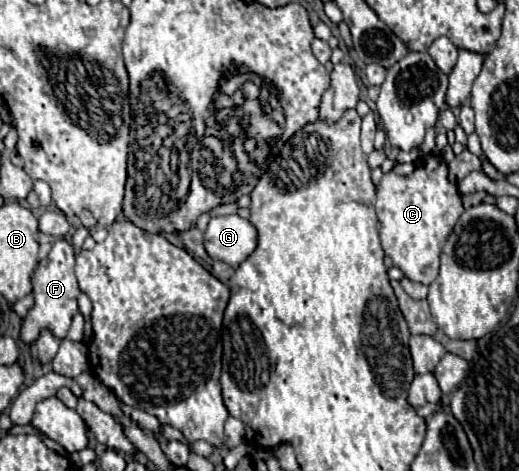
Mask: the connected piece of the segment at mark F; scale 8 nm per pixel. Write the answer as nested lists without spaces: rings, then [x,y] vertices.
[[[57,239],[53,243],[53,249],[49,251],[49,255],[39,261],[39,265],[35,267],[35,271],[31,275],[35,303],[29,309],[29,313],[21,319],[19,339],[23,343],[35,343],[39,339],[41,331],[45,331],[45,329],[49,329],[53,333],[53,337],[57,337],[57,339],[63,339],[67,335],[71,319],[79,311],[77,297],[81,293],[79,285],[77,285],[77,277],[73,273],[73,267],[75,267],[75,249],[73,249],[73,245],[67,239]]]

